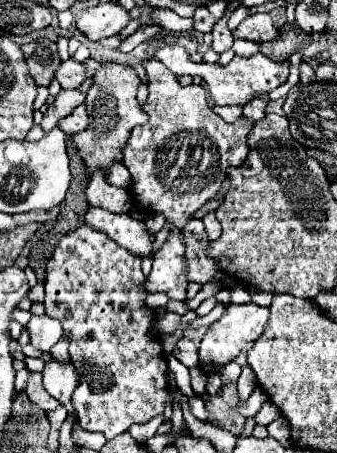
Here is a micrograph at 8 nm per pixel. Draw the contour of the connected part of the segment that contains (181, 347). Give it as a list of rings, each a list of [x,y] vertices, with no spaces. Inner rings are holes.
[[[180,338],[178,342],[176,342],[176,346],[174,346],[174,350],[172,350],[172,356],[176,358],[176,360],[180,360],[184,366],[188,366],[188,368],[196,368],[198,366],[198,348],[196,348],[196,344],[192,342],[192,340],[188,340],[188,338]]]

